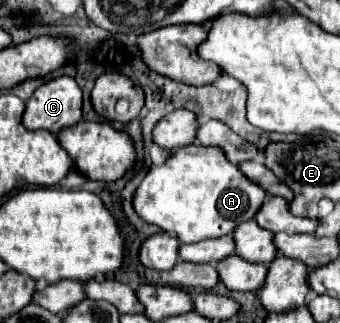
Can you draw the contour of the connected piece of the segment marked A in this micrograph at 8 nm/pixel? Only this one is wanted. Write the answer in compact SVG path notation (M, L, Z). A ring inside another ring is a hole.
M192 144L182 150L176 150L172 158L162 166L150 168L140 188L136 190L134 208L142 220L160 226L168 234L174 234L182 244L194 244L206 238L220 238L232 234L238 224L256 216L266 198L268 192L260 184L248 180L242 170L226 158L222 148L206 148L202 144Z

